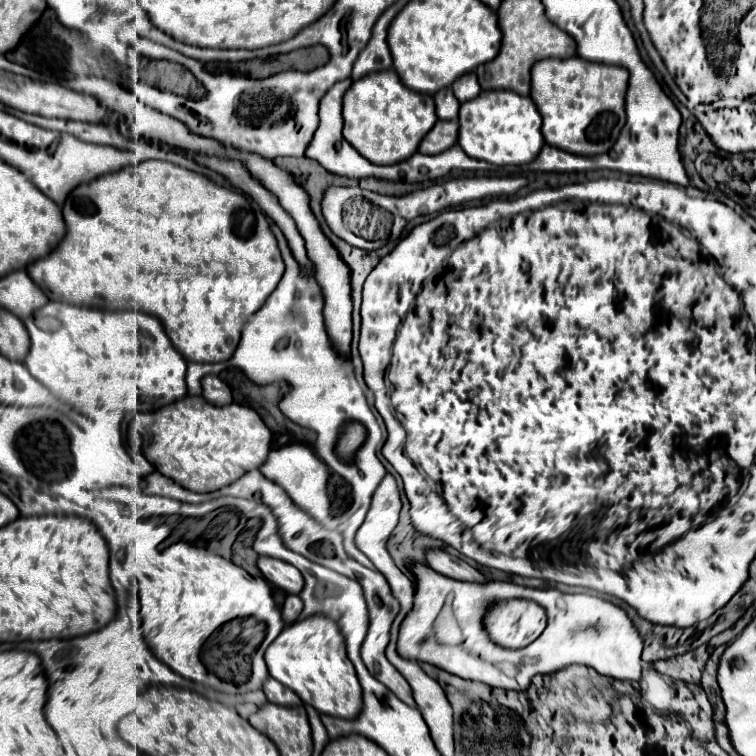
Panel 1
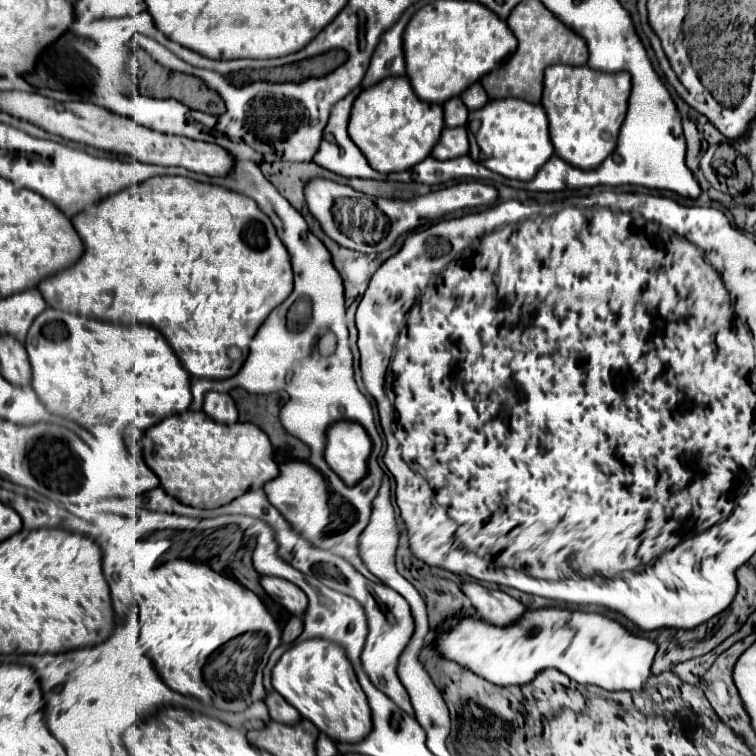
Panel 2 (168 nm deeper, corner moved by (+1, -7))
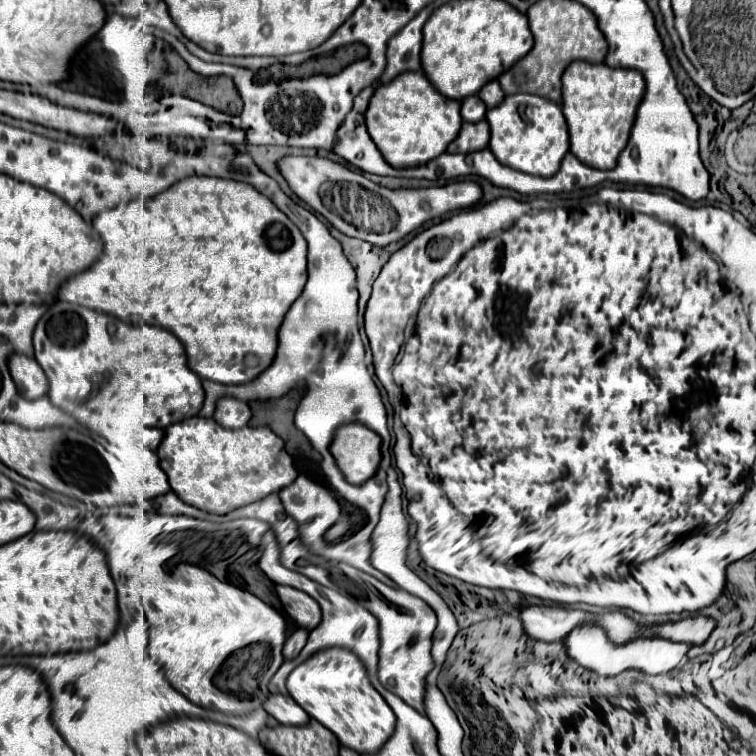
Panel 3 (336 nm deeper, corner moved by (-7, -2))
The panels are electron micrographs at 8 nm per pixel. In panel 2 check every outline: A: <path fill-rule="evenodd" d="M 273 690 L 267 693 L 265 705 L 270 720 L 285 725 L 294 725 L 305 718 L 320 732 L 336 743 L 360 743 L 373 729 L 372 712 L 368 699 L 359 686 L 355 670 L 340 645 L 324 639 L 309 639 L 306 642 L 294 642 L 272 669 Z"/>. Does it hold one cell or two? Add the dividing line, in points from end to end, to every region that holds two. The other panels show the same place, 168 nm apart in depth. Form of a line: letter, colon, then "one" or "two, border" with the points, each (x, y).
A: two, border (273, 690), (276, 690), (301, 717)

